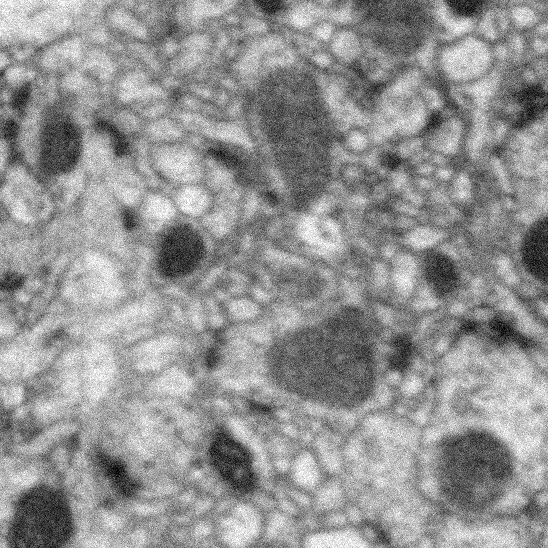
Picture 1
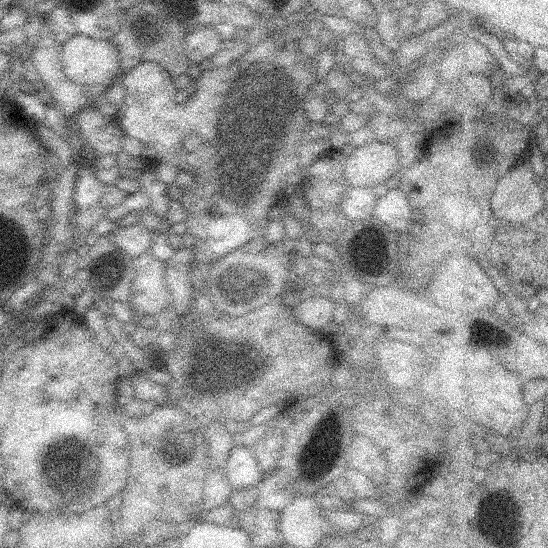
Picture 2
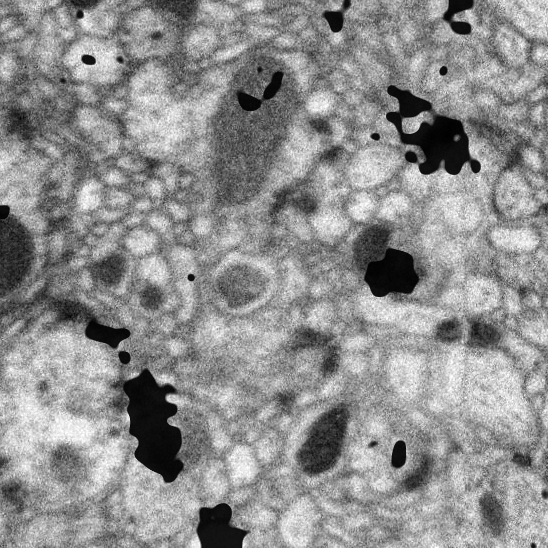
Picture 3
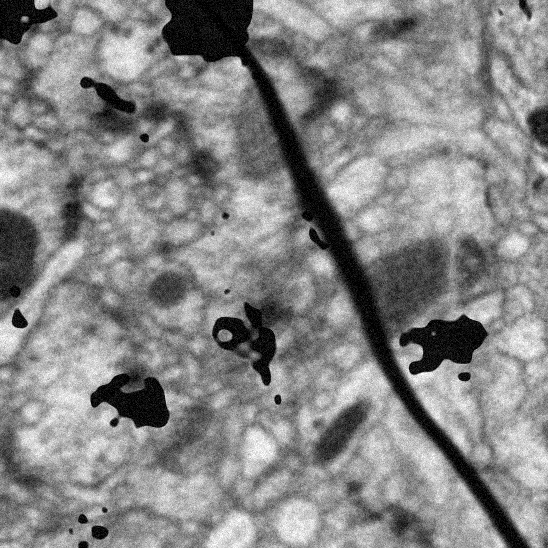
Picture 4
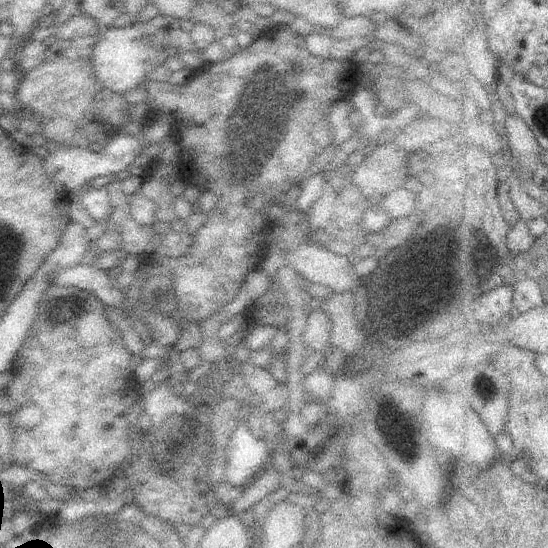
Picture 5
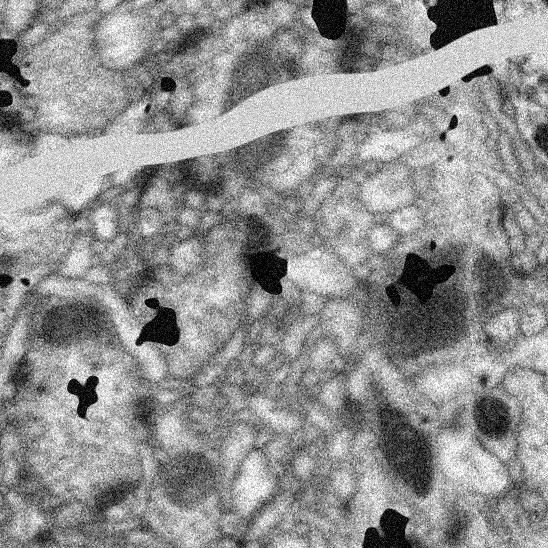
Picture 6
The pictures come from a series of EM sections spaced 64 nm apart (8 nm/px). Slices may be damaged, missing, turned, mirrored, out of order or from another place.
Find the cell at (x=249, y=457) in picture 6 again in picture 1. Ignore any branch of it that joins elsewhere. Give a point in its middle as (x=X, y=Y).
(x=306, y=474)

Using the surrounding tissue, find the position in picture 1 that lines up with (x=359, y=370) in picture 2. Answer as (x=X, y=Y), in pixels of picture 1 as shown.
(x=188, y=370)

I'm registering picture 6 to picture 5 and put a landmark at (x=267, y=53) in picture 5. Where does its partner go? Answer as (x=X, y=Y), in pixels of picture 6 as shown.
(x=259, y=22)

